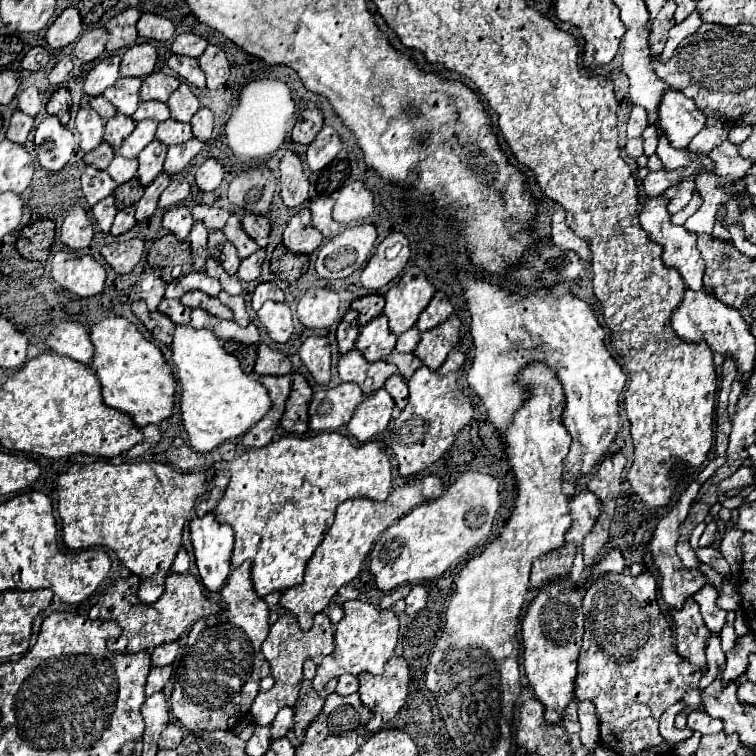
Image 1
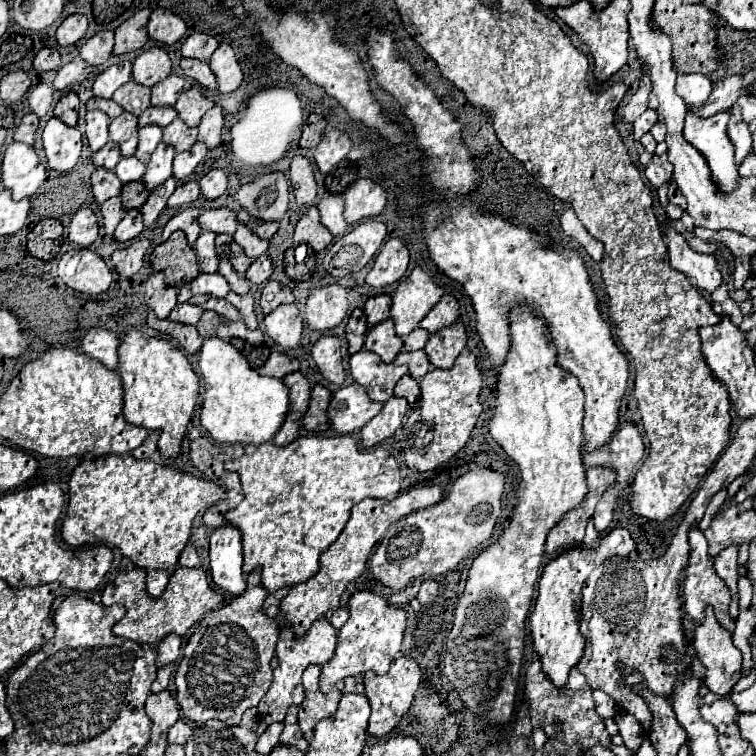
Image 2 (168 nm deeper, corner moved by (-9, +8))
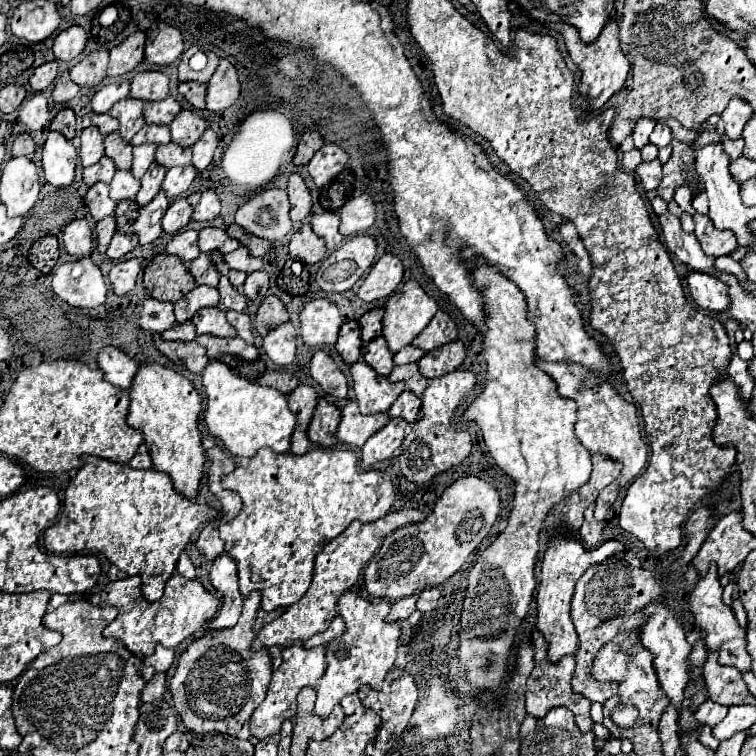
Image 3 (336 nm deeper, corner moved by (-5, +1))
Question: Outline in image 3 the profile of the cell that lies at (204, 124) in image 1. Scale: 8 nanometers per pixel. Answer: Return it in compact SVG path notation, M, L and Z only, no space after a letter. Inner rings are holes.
M209 127L191 149L193 149L193 167L203 171L211 163L213 153L217 149L217 135L215 135L215 131Z

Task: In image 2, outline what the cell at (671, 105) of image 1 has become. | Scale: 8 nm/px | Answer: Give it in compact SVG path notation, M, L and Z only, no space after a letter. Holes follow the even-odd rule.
M687 110L685 118L685 140L693 144L709 164L711 178L717 186L717 192L733 192L737 188L737 164L735 164L735 148L727 136L729 112L721 112L713 118L697 118L691 110Z

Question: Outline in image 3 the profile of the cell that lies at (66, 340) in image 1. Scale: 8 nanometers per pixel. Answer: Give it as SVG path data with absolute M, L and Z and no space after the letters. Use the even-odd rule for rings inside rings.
M103 347L97 355L97 365L103 371L105 381L115 387L129 389L133 375L137 371L137 361L133 361L127 353L119 351L117 347Z

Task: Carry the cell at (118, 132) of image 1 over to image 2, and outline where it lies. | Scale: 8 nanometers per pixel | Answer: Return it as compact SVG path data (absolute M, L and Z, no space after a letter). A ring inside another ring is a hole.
M123 112L121 118L115 118L109 126L109 136L119 144L121 156L133 156L137 148L137 118Z

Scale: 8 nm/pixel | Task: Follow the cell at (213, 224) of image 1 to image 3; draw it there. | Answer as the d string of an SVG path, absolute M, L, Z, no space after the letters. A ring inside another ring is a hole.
M205 227L199 231L199 247L201 251L209 253L213 249L221 251L223 255L225 253L231 253L233 249L239 247L239 243L235 239L231 239L225 229L217 229L217 227Z

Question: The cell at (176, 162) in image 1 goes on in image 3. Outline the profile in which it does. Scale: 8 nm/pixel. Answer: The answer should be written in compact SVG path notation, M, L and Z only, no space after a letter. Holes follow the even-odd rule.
M193 165L167 169L165 181L163 181L163 191L165 191L165 195L167 195L169 199L183 195L183 193L191 187L195 175L197 175L197 169L193 169Z

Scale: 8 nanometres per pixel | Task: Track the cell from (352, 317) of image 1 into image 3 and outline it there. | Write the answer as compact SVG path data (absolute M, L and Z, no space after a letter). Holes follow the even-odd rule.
M347 321L347 323L341 327L339 341L337 341L335 347L337 347L339 355L343 357L343 361L345 361L347 365L353 365L355 361L359 361L359 357L361 357L361 347L363 347L359 321Z

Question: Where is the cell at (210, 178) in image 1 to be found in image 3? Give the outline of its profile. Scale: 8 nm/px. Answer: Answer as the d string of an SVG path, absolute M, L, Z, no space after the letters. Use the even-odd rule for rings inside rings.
M211 189L197 191L197 193L191 193L187 199L191 201L191 205L195 209L193 211L195 221L209 221L219 215L221 205L219 205L219 197L215 191L211 191Z

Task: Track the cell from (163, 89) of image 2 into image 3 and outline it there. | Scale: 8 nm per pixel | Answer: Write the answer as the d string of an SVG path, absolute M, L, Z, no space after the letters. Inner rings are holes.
M167 95L161 101L153 101L153 103L143 105L145 121L157 123L157 125L169 125L173 121L173 117L177 115L177 111L181 111L181 103L173 95Z

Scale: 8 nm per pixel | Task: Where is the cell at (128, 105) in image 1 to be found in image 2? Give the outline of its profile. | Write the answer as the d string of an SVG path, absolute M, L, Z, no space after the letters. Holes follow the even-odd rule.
M129 80L125 86L121 86L121 88L113 94L111 100L117 102L119 106L123 106L125 112L135 114L135 116L141 116L141 114L151 106L149 98L151 98L151 90L149 90L149 88L137 84L137 82L133 82L133 80Z

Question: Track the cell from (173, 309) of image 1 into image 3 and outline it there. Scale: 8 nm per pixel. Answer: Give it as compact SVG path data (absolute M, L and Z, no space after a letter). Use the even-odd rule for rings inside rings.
M185 321L185 323L175 323L171 329L161 333L161 337L169 339L169 341L193 341L197 337L197 333L193 329L193 323Z

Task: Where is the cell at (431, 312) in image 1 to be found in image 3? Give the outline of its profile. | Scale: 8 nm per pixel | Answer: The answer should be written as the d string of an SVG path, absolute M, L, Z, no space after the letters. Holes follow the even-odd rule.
M437 311L429 321L429 325L413 339L413 345L417 345L423 351L431 351L455 339L457 339L457 325L449 319L447 313Z

